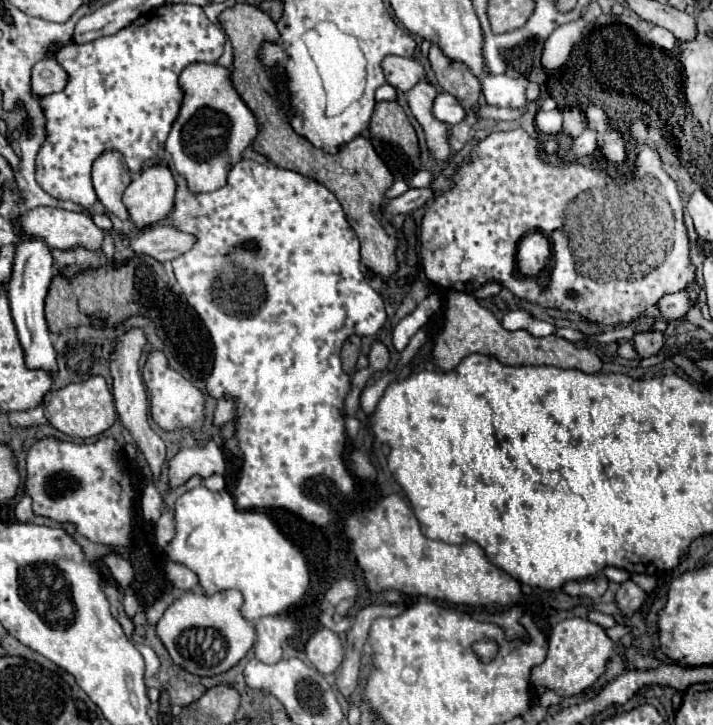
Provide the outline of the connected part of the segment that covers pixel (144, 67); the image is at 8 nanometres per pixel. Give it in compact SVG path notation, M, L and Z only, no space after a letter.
M163 4L155 10L155 14L139 16L133 24L113 36L99 38L91 44L73 44L73 50L59 50L55 58L67 72L69 80L61 92L41 98L47 138L39 148L35 160L39 186L53 198L71 200L83 208L91 208L97 202L97 194L91 182L91 166L101 154L111 150L121 152L131 176L139 174L143 164L151 158L159 156L161 162L167 162L163 140L171 132L185 94L179 84L179 76L189 64L215 64L223 54L223 46L225 32L205 16L201 6Z

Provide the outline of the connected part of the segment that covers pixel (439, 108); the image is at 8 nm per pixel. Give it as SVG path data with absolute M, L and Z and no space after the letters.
M441 92L435 98L433 114L435 114L435 118L439 118L445 124L459 124L461 120L465 120L467 110L459 104L459 100L455 96L451 96L447 92Z

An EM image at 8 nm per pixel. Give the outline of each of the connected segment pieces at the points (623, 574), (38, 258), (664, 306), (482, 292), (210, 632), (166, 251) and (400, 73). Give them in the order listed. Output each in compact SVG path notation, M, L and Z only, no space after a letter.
M606 566L604 573L608 580L616 583L622 583L630 578L630 574L627 571L621 568L615 568L614 566Z
M29 236L15 244L13 270L11 270L11 280L7 286L11 314L13 314L17 332L19 332L21 346L25 350L27 368L41 368L47 372L55 370L55 350L51 344L51 332L47 328L47 320L43 316L43 302L45 302L47 288L49 288L53 274L55 274L53 254L51 254L51 248L47 246L47 242L43 242L43 238Z
M683 288L683 290L675 292L675 294L669 294L669 296L661 298L657 306L659 306L659 310L663 312L665 320L681 318L681 316L685 316L685 314L689 312L689 308L691 308L691 298L689 298L689 290L687 290L687 288Z
M491 282L489 284L481 286L481 288L473 292L473 294L478 300L485 300L489 299L493 295L499 294L501 289L502 286L500 284L497 284L496 282Z
M237 590L217 592L213 596L207 596L203 592L185 592L181 598L177 598L165 610L163 618L157 622L157 636L167 646L173 662L179 664L181 668L185 668L187 672L197 674L197 676L217 676L217 674L233 668L255 644L255 638L257 638L255 628L251 626L251 622L247 622L243 618L241 604L243 604L243 596Z
M153 226L141 232L133 232L129 236L131 236L131 250L149 254L159 262L173 260L179 254L185 254L197 242L193 234L181 232L173 226Z
M387 56L383 60L383 70L387 74L387 82L391 82L401 92L411 90L417 82L425 80L425 68L415 58Z

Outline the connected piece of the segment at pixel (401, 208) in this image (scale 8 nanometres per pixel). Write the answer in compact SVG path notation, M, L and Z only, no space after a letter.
M411 188L405 194L401 194L401 196L393 198L393 200L389 200L389 202L385 202L381 206L381 210L385 214L409 214L411 210L421 208L431 196L433 196L433 192L429 188Z

